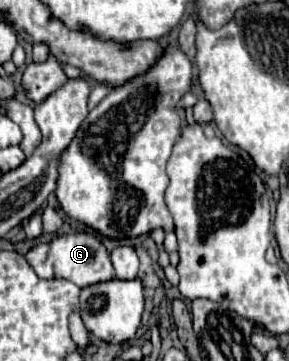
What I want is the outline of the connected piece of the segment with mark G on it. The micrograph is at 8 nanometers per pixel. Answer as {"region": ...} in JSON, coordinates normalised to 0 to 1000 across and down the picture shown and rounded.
{"region":[[[260,640],[260,645],[190,657],[170,673],[128,673],[80,712],[93,717],[93,729],[114,740],[114,751],[135,767],[149,767],[149,773],[232,773],[232,778],[253,778],[266,795],[308,795],[322,784],[349,784],[363,773],[398,767],[370,690],[343,668],[343,657],[308,645],[308,640]]]}

